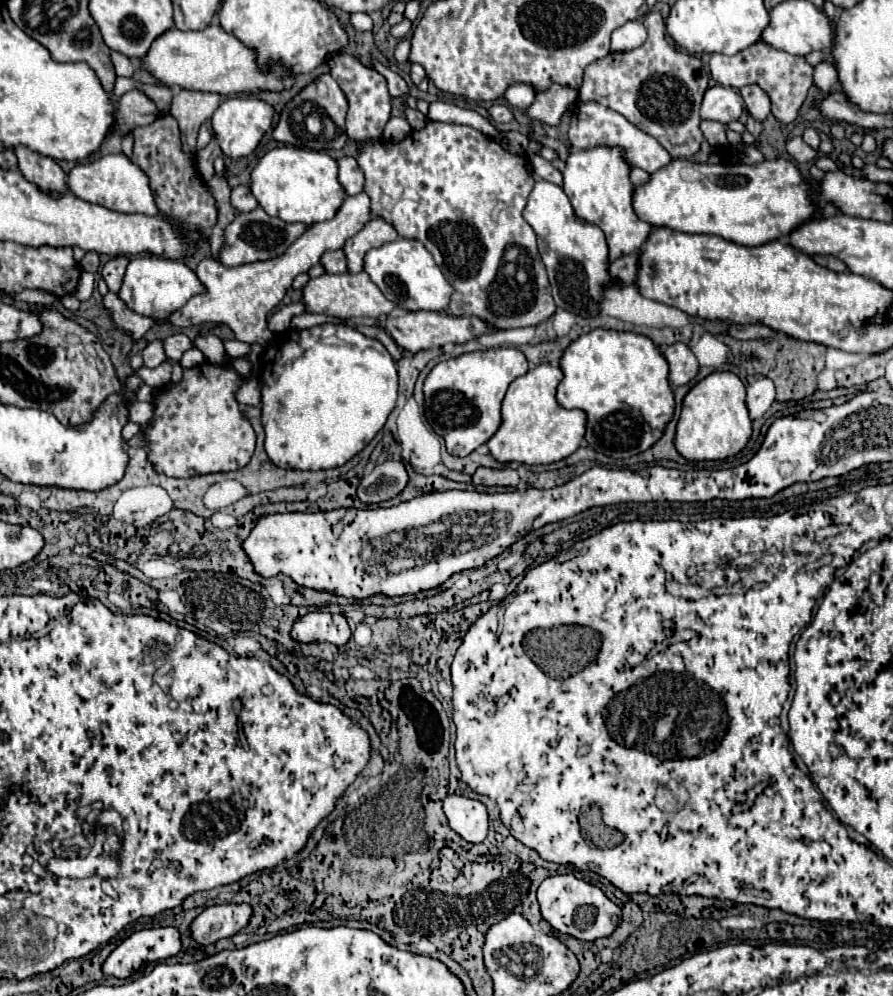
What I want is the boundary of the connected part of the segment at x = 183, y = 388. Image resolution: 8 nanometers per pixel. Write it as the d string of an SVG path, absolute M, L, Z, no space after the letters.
M203 362L183 370L179 384L169 382L155 390L153 418L145 428L149 442L149 462L159 474L173 478L193 478L213 472L241 470L255 450L251 422L239 410L235 392L245 378L229 364Z

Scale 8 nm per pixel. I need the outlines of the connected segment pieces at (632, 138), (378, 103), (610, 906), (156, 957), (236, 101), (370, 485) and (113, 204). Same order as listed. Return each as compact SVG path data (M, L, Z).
M577 100L570 109L570 127L568 131L568 139L573 148L579 150L587 150L587 148L595 148L595 146L607 146L607 148L621 148L623 156L627 158L627 162L631 162L633 166L653 174L655 170L667 166L671 162L669 152L649 134L641 132L637 126L633 126L625 116L621 116L619 112L605 108L597 102L581 102Z
M331 54L325 64L329 66L329 74L339 82L347 102L349 102L349 112L347 112L347 136L351 140L363 142L363 140L379 140L383 134L383 126L389 120L391 112L391 96L387 90L387 80L373 68L365 66L359 58L351 54Z
M573 874L549 876L537 888L537 900L541 916L559 932L569 934L577 940L595 942L597 938L611 936L621 924L621 908L613 904L597 886L591 886L583 880L577 880Z
M149 928L131 934L121 942L103 962L105 976L131 978L131 972L141 970L147 964L167 960L181 948L177 928Z
M227 98L219 104L219 108L211 116L209 124L213 128L213 138L217 140L223 156L241 158L241 156L249 156L257 148L263 134L271 128L271 118L273 118L273 108L263 100L257 100L257 98Z
M385 460L383 464L377 464L369 476L361 478L357 496L363 504L377 504L397 496L407 480L405 466L399 460Z
M107 154L97 160L77 164L69 172L67 188L71 194L75 194L77 198L81 198L85 202L99 204L99 206L105 206L105 208L121 212L121 214L135 214L135 212L147 214L147 216L159 214L151 188L149 188L147 174L139 166L135 166L125 154Z

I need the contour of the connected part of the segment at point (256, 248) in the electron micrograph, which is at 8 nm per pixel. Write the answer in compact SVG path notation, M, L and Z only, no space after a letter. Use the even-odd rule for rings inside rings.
M255 208L253 212L237 214L231 224L227 224L223 236L225 242L219 250L219 262L227 268L249 264L249 262L261 262L261 260L271 260L279 254L283 254L309 226L303 226L301 222L289 224L283 222L281 218L271 218L263 208Z

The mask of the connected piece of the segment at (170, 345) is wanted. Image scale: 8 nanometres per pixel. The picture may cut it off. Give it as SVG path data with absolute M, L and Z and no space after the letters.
M173 334L173 336L165 338L165 354L173 362L179 362L183 352L187 352L191 348L193 348L193 342L185 334Z

